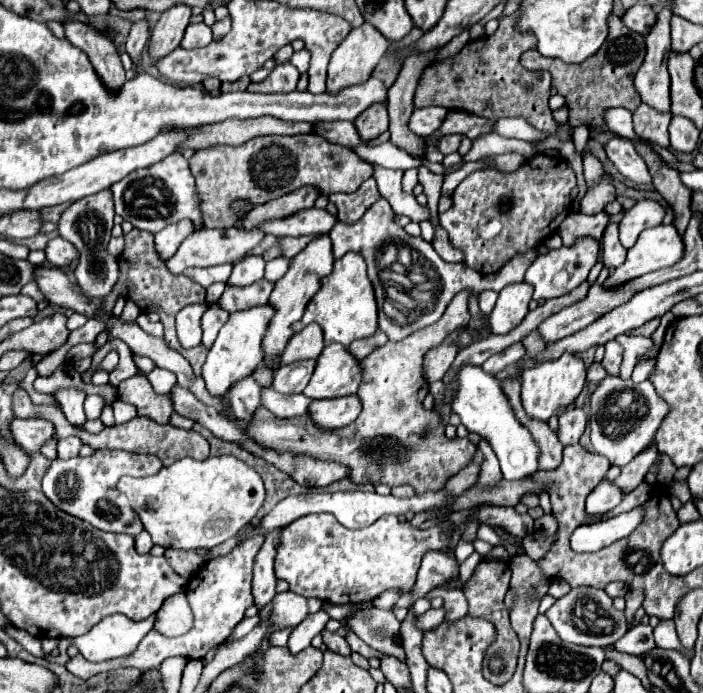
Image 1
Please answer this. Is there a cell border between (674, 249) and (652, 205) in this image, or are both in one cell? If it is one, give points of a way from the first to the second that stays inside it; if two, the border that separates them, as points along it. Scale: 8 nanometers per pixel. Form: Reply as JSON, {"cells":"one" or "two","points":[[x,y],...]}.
{"cells":"two","points":[[627,249],[632,248],[632,246],[636,244],[638,238],[640,237],[640,234],[644,230],[660,226],[660,224],[662,224]]}

